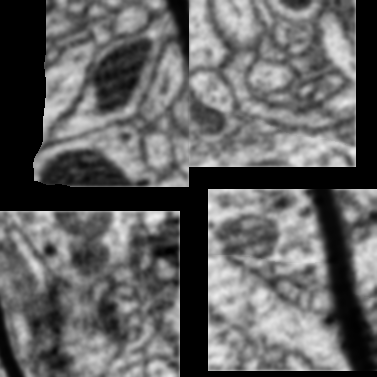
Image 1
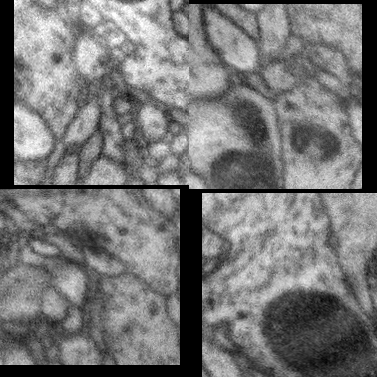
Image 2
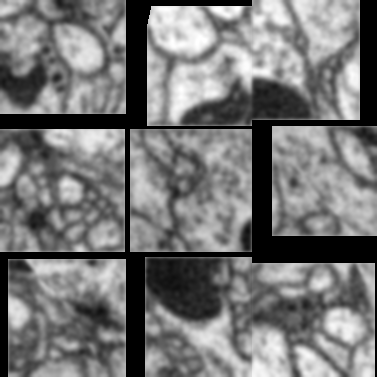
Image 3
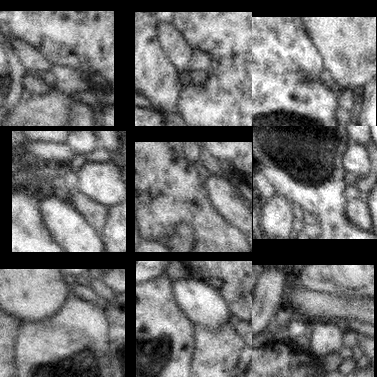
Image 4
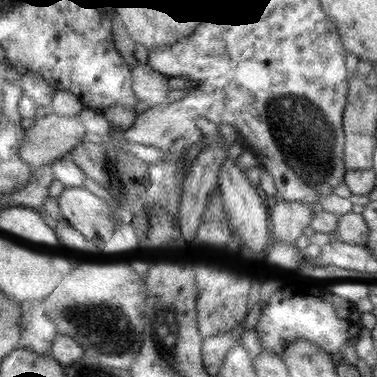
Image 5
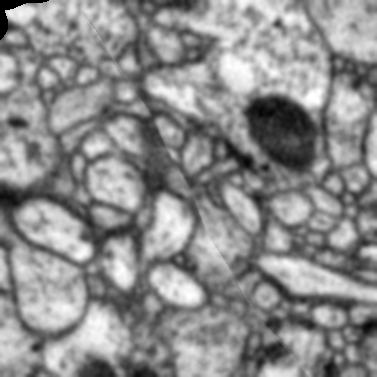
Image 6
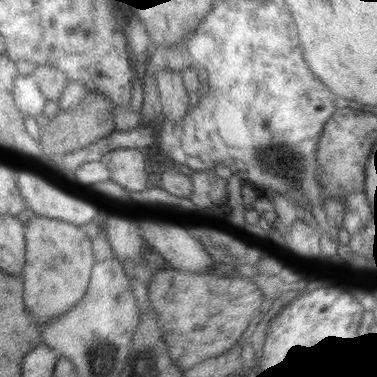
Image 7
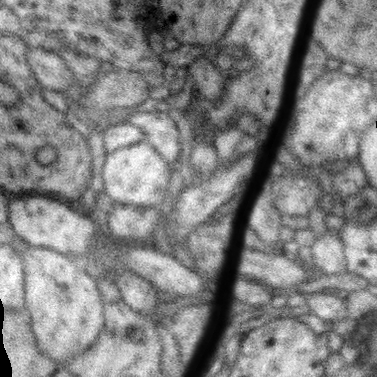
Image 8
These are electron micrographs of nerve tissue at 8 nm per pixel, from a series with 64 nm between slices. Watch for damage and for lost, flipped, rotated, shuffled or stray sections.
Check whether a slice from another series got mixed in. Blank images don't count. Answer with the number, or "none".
1

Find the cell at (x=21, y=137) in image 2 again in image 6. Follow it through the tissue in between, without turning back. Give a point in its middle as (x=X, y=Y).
(x=178, y=287)

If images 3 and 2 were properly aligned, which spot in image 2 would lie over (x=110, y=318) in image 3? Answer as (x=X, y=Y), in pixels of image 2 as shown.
(x=105, y=248)

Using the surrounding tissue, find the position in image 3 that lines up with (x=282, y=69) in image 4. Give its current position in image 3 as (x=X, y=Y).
(x=259, y=37)

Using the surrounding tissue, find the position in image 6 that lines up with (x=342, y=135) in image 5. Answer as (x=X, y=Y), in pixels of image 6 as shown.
(x=329, y=123)

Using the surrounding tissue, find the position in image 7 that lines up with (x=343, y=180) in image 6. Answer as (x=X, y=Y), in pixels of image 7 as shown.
(x=343, y=210)

